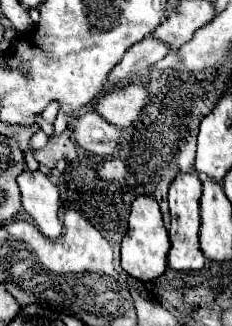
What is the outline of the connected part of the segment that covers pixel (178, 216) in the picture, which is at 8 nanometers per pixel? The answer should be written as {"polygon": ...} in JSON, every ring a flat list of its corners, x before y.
{"polygon":[[179,172,169,186,169,208,171,208,171,228,169,228,169,254,167,264,173,270,201,270,205,256,199,248,199,200,201,200,201,180,197,174]]}

